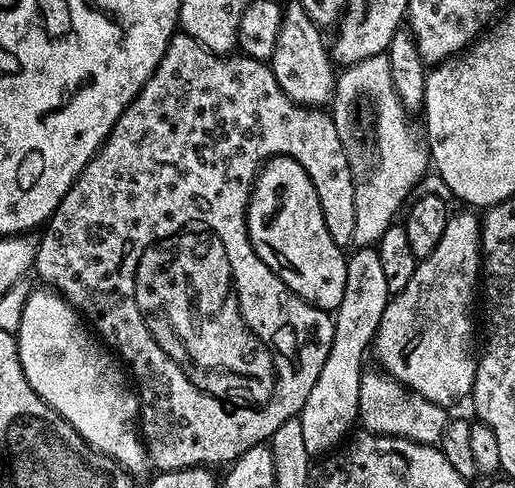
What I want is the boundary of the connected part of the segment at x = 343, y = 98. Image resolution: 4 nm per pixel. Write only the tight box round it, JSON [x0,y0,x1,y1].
[331,53,430,247]

